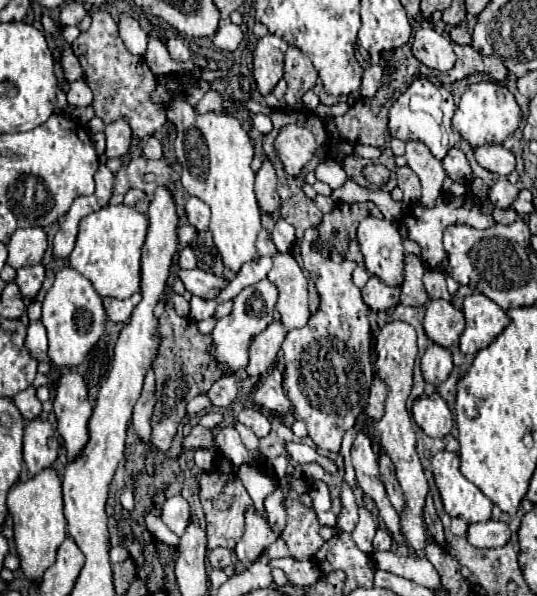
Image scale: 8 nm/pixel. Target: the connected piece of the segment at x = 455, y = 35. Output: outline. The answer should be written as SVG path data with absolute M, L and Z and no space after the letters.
M453 26L451 30L449 30L449 36L451 36L451 40L455 42L455 44L471 44L471 34L467 32L467 28L463 28L463 26Z

